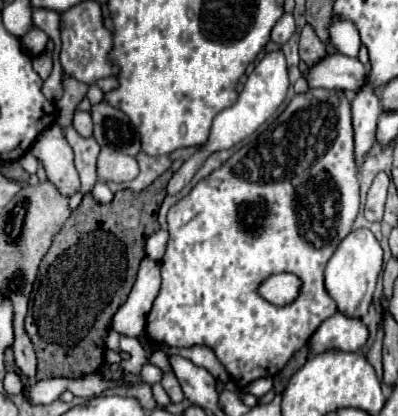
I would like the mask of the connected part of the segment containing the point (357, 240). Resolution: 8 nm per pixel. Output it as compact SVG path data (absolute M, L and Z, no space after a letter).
M368 229L352 231L338 245L338 249L334 251L334 255L330 257L330 261L326 265L324 283L326 283L328 295L336 301L340 313L344 313L348 317L356 317L356 319L360 319L368 313L380 269L382 269L382 247Z

